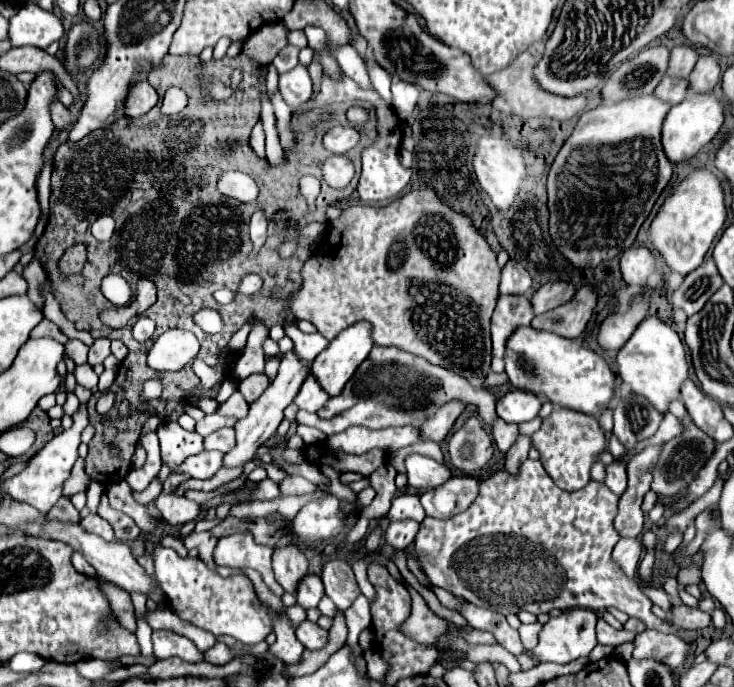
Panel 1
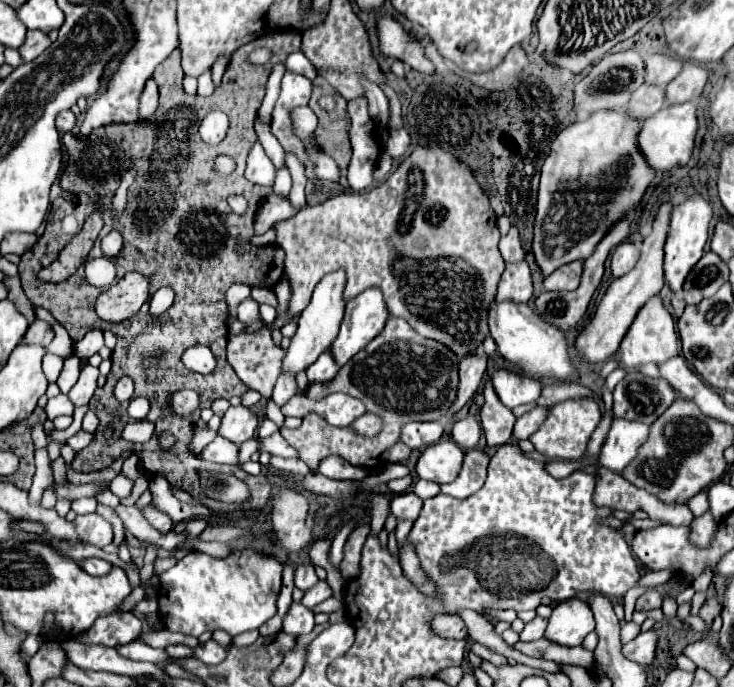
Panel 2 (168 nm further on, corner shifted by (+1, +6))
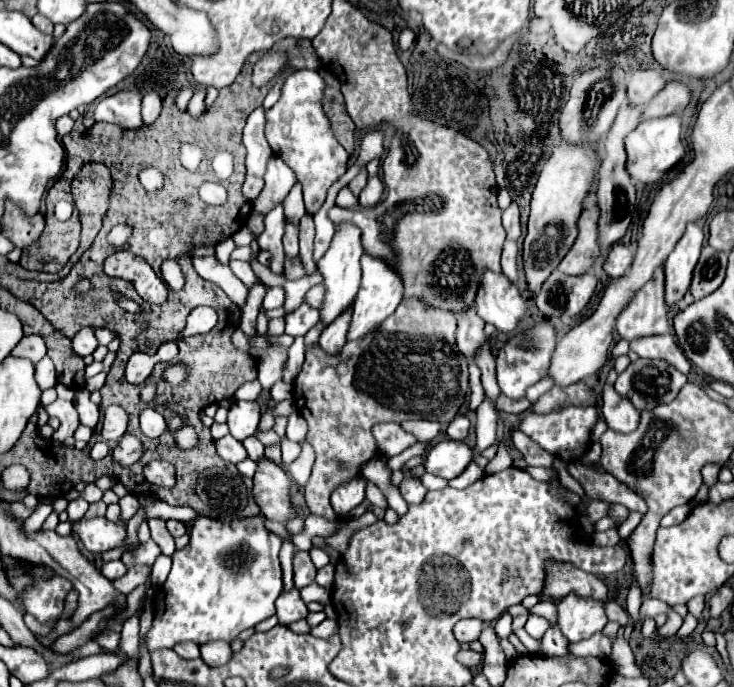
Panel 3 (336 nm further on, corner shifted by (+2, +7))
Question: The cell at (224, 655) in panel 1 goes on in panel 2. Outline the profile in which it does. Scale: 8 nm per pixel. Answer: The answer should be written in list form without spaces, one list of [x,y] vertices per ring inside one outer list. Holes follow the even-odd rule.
[[[207,640],[207,642],[203,642],[203,644],[199,644],[199,646],[195,648],[195,656],[197,656],[201,662],[205,662],[207,666],[215,666],[215,664],[219,664],[219,662],[225,660],[227,650],[221,648],[215,640]]]

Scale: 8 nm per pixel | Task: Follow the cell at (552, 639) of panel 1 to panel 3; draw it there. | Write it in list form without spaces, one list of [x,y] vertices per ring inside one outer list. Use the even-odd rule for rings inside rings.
[[[570,593],[562,597],[556,605],[558,605],[556,625],[570,643],[582,641],[594,635],[596,631],[602,631],[602,627],[608,621],[604,615],[604,605],[598,605],[598,601],[590,601]]]

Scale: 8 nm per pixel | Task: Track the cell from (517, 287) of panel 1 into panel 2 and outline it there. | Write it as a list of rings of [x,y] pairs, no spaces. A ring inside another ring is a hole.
[[[511,226],[509,232],[507,232],[507,236],[501,238],[499,250],[501,250],[505,262],[517,262],[517,260],[525,258],[525,252],[523,252],[521,240],[519,240],[519,232],[515,230],[515,226]]]

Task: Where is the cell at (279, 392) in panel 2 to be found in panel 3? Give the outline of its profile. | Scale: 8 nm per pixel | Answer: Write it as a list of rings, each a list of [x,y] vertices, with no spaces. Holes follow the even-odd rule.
[[[296,337],[292,347],[288,349],[288,359],[282,371],[282,381],[288,385],[294,385],[294,379],[298,377],[304,363],[304,337]]]

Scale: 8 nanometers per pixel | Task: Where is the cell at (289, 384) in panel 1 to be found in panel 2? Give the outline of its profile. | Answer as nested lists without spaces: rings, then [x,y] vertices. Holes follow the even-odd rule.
[[[335,270],[331,274],[325,274],[321,278],[319,286],[315,286],[313,298],[311,298],[309,306],[303,310],[303,314],[299,318],[299,328],[297,328],[295,336],[291,338],[291,346],[289,346],[287,356],[283,360],[283,370],[299,374],[301,370],[309,368],[309,364],[313,364],[319,358],[319,354],[331,346],[331,342],[335,340],[335,334],[339,332],[339,322],[343,320],[343,310],[345,310],[343,286],[345,286],[343,270]]]

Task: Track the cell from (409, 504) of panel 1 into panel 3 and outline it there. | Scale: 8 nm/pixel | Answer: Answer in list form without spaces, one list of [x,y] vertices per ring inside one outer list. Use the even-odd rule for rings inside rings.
[[[424,473],[424,475],[420,477],[420,481],[422,481],[422,485],[424,485],[428,491],[434,491],[434,489],[444,489],[444,487],[448,485],[448,481],[446,481],[446,479],[434,477],[434,475],[430,475],[430,473]]]

